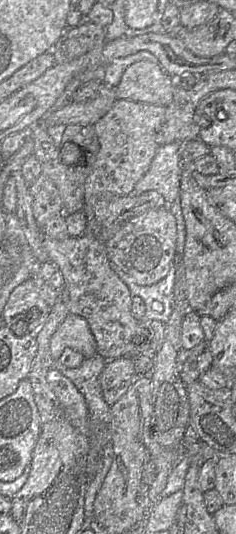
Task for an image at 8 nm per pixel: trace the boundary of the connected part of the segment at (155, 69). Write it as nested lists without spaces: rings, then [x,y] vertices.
[[[140,60],[125,69],[120,82],[114,87],[114,90],[117,99],[128,99],[166,107],[172,102],[174,87],[175,79],[163,70],[160,63]]]

